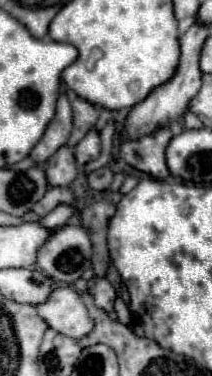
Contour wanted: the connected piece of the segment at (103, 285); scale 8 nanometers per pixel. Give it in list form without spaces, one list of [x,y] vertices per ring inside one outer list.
[[[103,277],[103,279],[97,279],[95,285],[93,285],[93,299],[95,299],[95,305],[107,313],[113,311],[113,301],[115,301],[115,289],[113,285]]]

